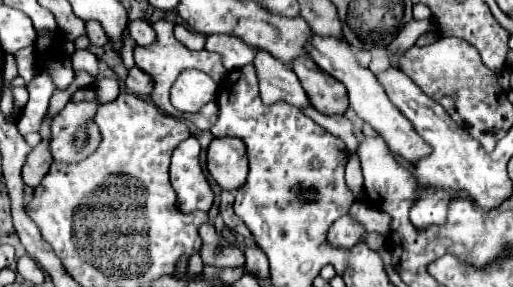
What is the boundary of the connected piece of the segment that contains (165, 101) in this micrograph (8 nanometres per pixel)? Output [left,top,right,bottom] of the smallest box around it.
[134,19,226,131]

